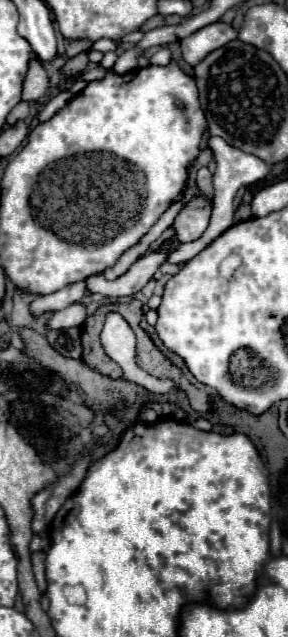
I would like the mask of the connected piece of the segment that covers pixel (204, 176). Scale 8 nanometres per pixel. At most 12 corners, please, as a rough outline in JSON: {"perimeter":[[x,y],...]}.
{"perimeter":[[197,171],[197,185],[205,195],[213,195],[211,171]]}

